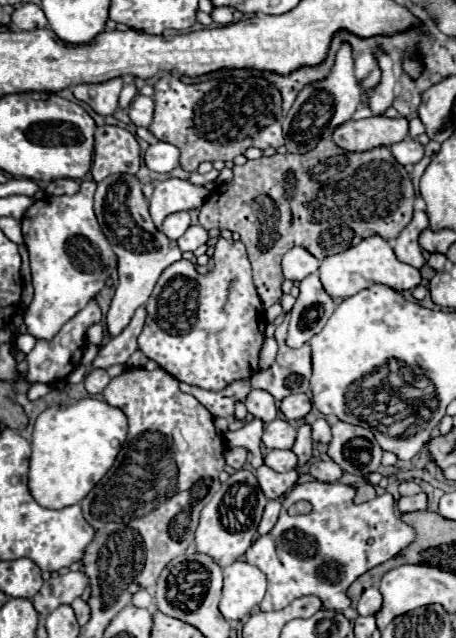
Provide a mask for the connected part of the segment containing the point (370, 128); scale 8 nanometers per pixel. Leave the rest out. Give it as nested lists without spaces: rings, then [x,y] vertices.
[[[369,117],[347,121],[335,129],[333,139],[345,151],[369,151],[375,147],[391,147],[409,137],[409,121],[405,117]]]

